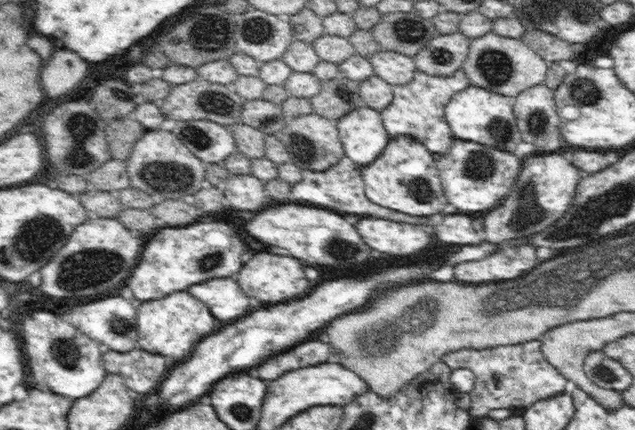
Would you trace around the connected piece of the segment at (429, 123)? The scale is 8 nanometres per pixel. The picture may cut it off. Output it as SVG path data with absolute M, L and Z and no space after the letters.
M462 69L447 77L431 76L417 70L407 84L393 86L393 100L389 106L380 111L388 135L415 138L433 154L445 152L451 144L454 144L455 137L447 124L444 109L451 97L469 85L469 79Z

